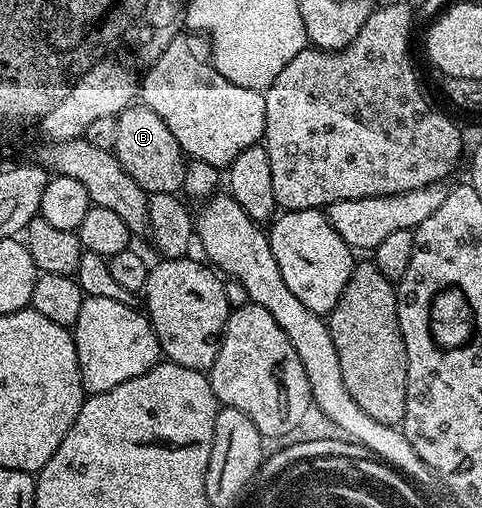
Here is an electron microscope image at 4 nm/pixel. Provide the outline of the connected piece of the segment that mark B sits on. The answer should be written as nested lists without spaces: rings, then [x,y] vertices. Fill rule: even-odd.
[[[134,102],[121,111],[117,117],[115,130],[115,146],[112,153],[127,172],[139,184],[145,193],[150,192],[181,192],[183,174],[187,157],[175,141],[171,130],[163,122],[159,114],[140,102]]]

